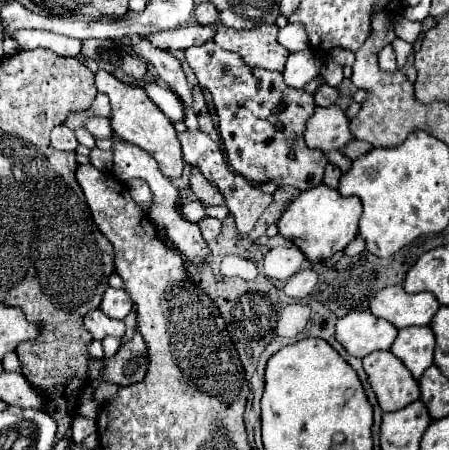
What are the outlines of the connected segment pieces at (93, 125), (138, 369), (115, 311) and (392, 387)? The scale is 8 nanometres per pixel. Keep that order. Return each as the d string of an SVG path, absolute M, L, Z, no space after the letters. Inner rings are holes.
M91 118L85 128L91 132L91 136L95 140L101 140L101 138L109 138L111 136L111 122L105 120L105 118Z
M137 332L131 342L121 346L121 350L105 360L105 380L117 382L121 386L131 386L145 378L149 368L149 350L143 336Z
M107 288L103 294L103 302L101 302L101 310L109 316L109 318L117 318L123 320L129 310L133 306L131 296L125 290L115 290L115 288Z
M371 352L363 358L363 368L383 412L395 412L419 400L421 390L417 380L391 352Z

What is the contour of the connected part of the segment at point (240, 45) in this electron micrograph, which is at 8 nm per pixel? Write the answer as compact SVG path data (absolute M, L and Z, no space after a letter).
M265 24L257 30L229 30L225 26L219 26L213 40L221 48L237 52L249 66L283 72L289 50L277 42L277 32L279 28L275 24Z

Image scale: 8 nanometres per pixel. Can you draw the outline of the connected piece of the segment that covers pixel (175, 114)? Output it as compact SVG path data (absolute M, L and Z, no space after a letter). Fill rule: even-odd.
M143 82L141 84L147 92L147 96L161 108L161 112L171 120L171 122L179 122L185 120L185 104L181 102L181 98L177 94L173 94L171 88L163 88L155 82Z

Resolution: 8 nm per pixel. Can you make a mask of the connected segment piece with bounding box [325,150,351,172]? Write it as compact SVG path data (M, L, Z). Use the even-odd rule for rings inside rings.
M329 152L329 154L325 154L327 156L327 160L331 162L331 164L335 164L335 166L339 166L343 172L347 172L349 168L351 168L351 160L347 160L341 152Z

